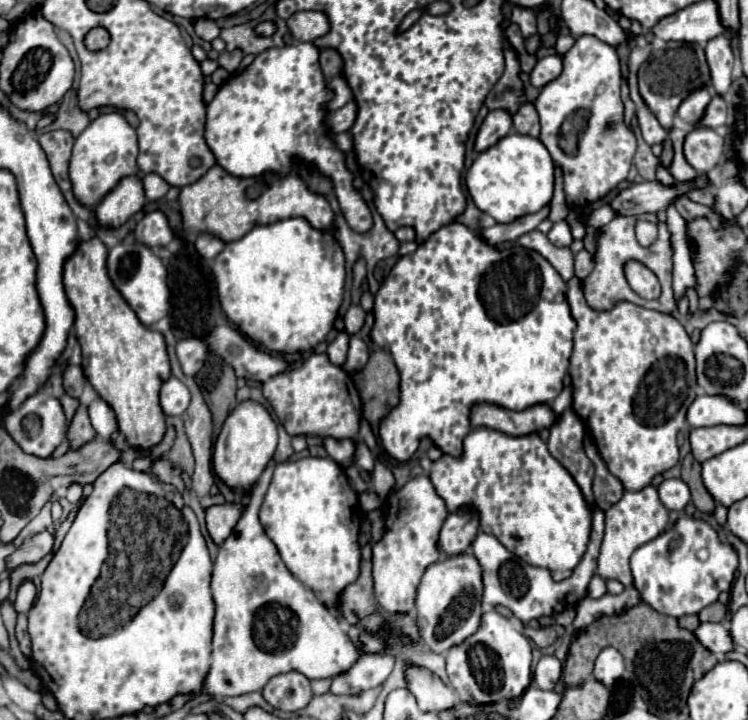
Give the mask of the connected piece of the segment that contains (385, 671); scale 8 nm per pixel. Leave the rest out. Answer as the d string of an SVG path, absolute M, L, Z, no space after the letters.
M366 654L364 660L358 658L358 662L352 666L352 670L348 670L348 674L340 674L332 678L330 692L342 694L342 692L360 692L374 688L390 676L394 662L396 662L394 656Z

